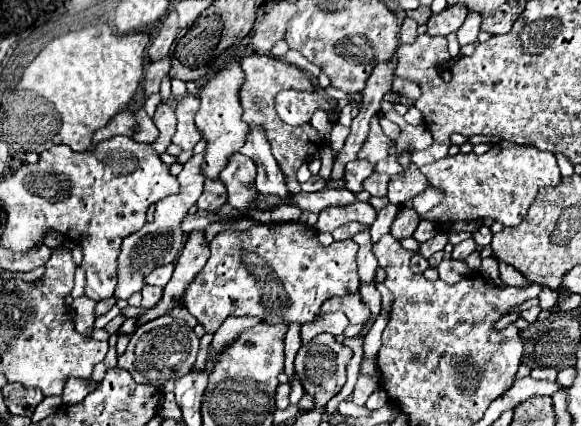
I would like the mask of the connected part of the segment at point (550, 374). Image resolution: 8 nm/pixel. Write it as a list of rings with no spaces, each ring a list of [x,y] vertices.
[[[536,367],[532,371],[532,377],[534,379],[544,379],[544,381],[556,381],[558,369],[554,369],[554,367]]]

